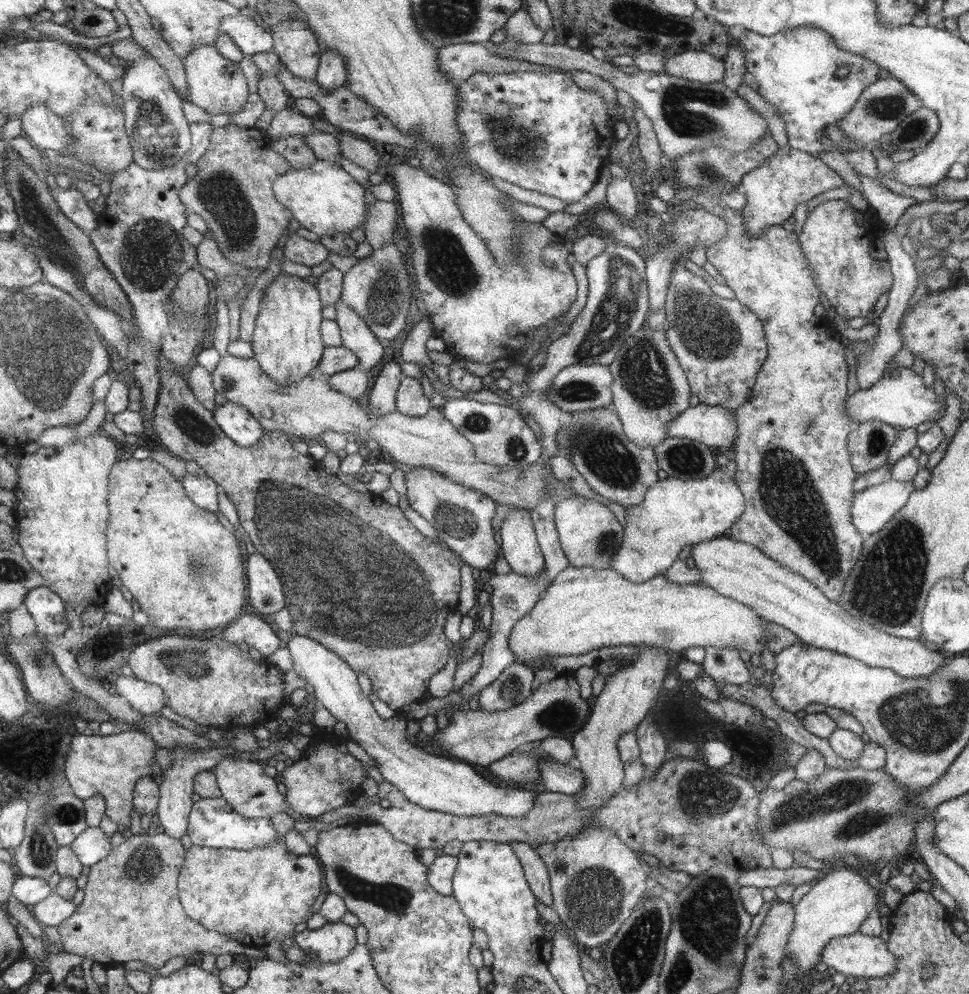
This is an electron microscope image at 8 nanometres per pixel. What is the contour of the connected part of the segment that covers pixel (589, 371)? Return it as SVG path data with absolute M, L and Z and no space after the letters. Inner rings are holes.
M569 365L553 378L544 398L565 413L611 406L612 374L607 366Z

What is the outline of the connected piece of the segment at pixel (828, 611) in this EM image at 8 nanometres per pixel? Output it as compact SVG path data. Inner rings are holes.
M724 535L690 545L689 556L693 558L694 567L699 571L700 583L710 585L715 592L747 605L747 608L751 608L766 622L772 622L790 630L804 644L833 651L843 656L854 657L855 660L863 661L865 665L874 668L885 668L897 673L898 676L906 678L933 676L939 668L943 668L947 664L948 655L939 651L929 651L916 639L909 640L891 636L873 628L866 621L859 620L859 617L851 616L840 604L823 596L823 593L805 577L799 576L799 573L791 572L789 568L783 568L781 564L778 564L778 561L771 560L754 545L731 540L727 535Z

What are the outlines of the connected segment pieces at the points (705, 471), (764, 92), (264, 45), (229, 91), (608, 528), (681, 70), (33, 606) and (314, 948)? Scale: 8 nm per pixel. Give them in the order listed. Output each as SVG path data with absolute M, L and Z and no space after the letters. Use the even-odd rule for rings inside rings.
M667 437L653 449L658 468L662 469L668 478L697 480L718 470L714 449L697 440Z
M787 28L771 37L744 30L737 42L745 55L746 72L757 83L757 92L777 108L785 122L786 144L814 157L823 151L818 139L823 127L841 122L866 86L877 80L877 64L843 52L821 28Z
M231 15L222 20L219 33L224 32L235 41L245 56L260 52L271 52L274 47L274 35L268 26L255 21L254 16Z
M204 44L183 60L190 88L190 102L203 108L211 115L235 114L241 112L247 103L251 92L249 79L240 63L229 60L213 45Z
M576 495L554 506L553 520L561 550L571 567L610 568L615 553L622 547L623 530L606 506L596 500Z
M685 51L683 54L664 57L662 72L669 76L681 76L700 84L720 82L724 62L707 52Z
M43 585L34 588L26 596L27 610L32 614L37 625L37 632L54 639L63 634L71 624L67 621L65 603L59 593Z
M342 920L338 923L327 922L318 929L302 928L297 932L294 940L308 958L322 960L325 964L347 959L347 956L350 956L357 946L355 927L345 924Z

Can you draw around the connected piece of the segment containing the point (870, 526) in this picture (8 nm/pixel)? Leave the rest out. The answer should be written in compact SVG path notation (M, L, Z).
M889 479L875 486L854 493L850 508L854 527L864 536L879 532L879 529L906 502L914 490L910 482Z

